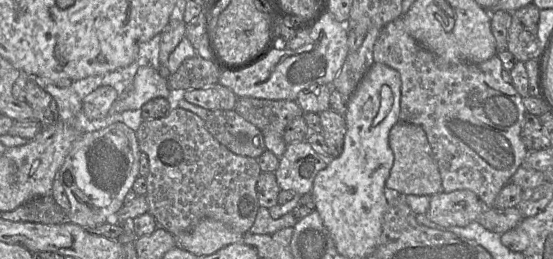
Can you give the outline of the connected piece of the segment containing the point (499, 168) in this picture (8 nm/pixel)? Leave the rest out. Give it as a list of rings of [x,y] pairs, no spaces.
[[[402,17],[389,22],[381,29],[374,44],[373,58],[374,62],[385,64],[399,72],[400,120],[419,125],[426,133],[441,176],[443,192],[467,189],[478,196],[485,208],[493,208],[496,196],[511,182],[512,176],[528,155],[521,138],[527,111],[514,86],[503,81],[500,58],[495,55],[477,64],[449,64],[438,60],[408,33]]]

